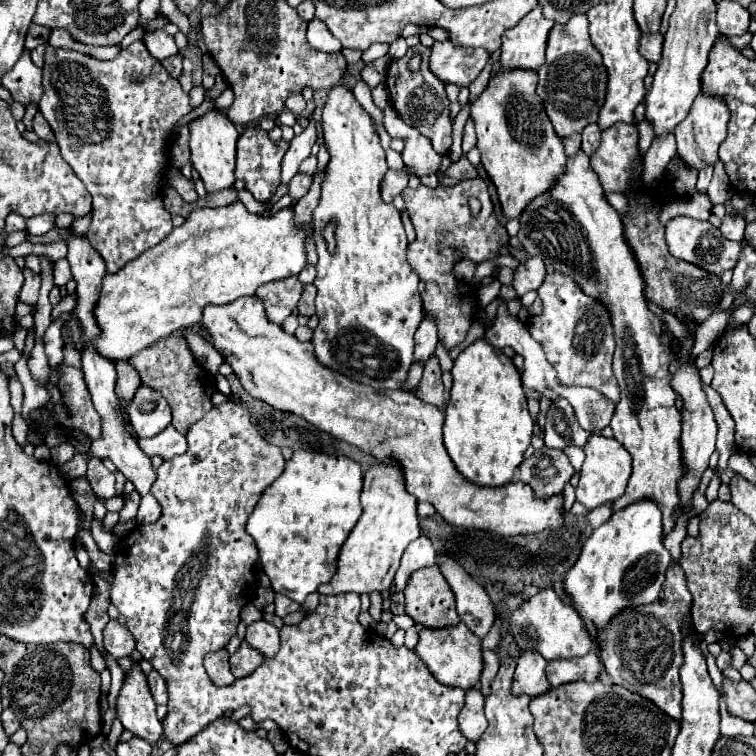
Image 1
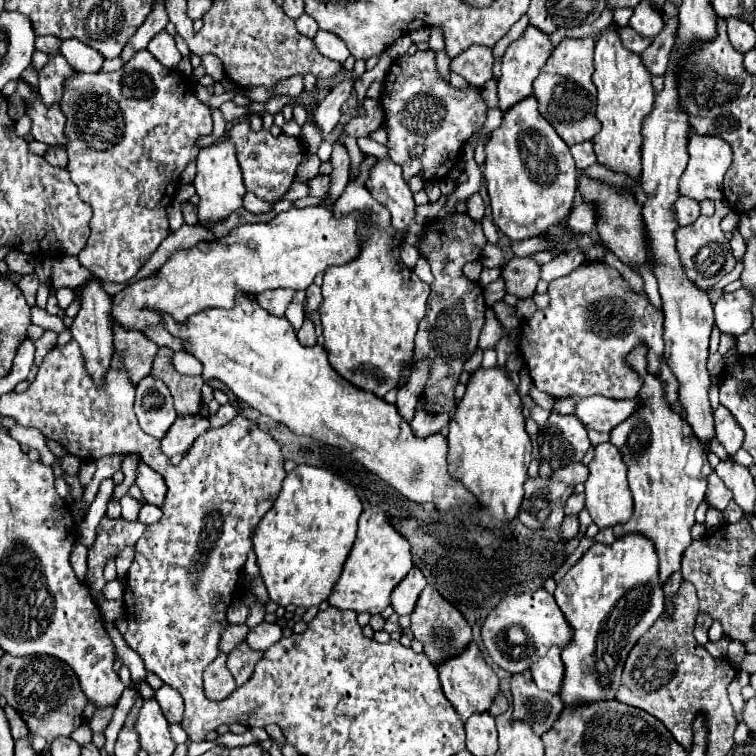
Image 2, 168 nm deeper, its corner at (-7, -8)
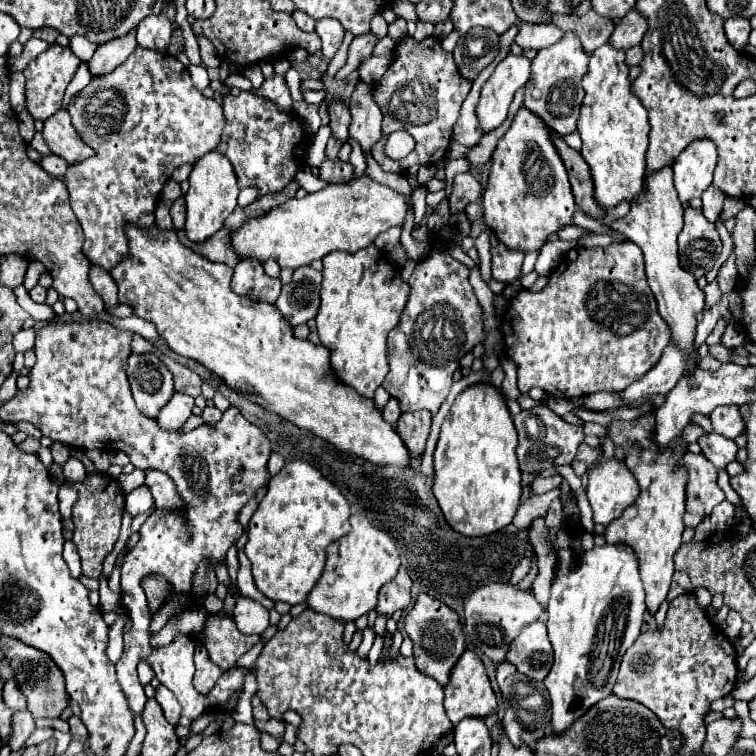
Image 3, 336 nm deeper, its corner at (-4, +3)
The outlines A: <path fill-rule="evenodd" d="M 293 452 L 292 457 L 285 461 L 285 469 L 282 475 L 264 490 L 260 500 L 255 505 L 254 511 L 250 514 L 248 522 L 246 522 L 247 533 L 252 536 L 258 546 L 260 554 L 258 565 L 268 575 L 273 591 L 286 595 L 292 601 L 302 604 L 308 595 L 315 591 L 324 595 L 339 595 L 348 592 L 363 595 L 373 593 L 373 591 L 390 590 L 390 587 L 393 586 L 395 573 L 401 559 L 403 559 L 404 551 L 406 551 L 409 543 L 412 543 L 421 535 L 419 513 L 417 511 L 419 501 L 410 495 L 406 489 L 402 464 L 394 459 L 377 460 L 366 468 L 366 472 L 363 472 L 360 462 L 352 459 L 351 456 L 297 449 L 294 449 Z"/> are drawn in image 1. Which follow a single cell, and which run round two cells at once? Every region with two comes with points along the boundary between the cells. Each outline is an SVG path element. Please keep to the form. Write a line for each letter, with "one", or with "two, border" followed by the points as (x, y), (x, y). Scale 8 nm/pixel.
A: two, border (363, 472), (361, 514), (340, 547), (334, 574), (317, 590)

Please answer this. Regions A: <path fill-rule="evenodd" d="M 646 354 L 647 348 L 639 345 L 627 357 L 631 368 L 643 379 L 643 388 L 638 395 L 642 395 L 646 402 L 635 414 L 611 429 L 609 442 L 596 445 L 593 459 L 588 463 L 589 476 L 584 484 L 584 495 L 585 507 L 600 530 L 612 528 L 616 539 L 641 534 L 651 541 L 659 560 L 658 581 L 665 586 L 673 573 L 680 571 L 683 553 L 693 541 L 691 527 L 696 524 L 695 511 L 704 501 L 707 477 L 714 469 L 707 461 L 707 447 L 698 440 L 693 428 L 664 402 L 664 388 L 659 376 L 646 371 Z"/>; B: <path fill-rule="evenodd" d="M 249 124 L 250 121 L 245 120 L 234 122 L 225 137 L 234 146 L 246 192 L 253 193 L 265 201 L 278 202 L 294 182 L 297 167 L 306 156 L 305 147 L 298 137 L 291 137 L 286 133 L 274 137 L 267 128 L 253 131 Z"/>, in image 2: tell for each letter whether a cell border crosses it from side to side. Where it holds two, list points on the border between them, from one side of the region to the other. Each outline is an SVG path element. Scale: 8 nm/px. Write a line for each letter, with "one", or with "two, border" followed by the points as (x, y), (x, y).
A: two, border (609, 442), (618, 450), (627, 469), (626, 478), (633, 502), (630, 517), (612, 528)
B: one

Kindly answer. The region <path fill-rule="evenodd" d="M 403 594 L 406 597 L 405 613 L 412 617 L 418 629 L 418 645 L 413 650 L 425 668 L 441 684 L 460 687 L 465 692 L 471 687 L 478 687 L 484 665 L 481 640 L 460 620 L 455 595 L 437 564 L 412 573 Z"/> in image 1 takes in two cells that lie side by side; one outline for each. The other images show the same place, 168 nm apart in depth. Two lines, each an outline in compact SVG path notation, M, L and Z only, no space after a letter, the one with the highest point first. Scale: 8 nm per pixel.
M437 564L412 573L403 594L406 597L405 613L416 624L441 628L461 621L456 612L455 595Z
M462 620L450 627L433 628L420 624L415 626L418 629L418 645L413 650L439 683L460 687L465 692L471 687L478 687L484 665L481 640L468 630Z

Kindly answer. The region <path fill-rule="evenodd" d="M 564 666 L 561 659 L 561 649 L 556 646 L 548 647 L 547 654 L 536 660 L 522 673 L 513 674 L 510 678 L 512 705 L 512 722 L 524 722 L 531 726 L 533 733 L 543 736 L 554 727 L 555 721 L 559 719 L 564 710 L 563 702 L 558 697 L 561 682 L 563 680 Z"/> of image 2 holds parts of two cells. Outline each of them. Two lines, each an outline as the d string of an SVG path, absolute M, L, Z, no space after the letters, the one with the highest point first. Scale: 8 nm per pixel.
M548 647L547 654L528 667L531 677L542 691L558 694L563 680L564 666L561 659L561 649Z
M529 670L513 674L510 679L512 722L528 724L538 736L547 734L564 710L558 694L536 687Z

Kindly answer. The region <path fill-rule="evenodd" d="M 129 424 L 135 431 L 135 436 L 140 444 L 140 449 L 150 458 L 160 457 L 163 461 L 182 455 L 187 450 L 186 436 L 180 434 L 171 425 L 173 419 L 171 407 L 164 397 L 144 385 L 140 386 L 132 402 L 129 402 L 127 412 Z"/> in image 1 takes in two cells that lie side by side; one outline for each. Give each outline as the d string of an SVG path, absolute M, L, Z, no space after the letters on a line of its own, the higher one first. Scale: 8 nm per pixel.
M144 385L140 386L132 402L129 402L126 414L137 438L159 435L173 419L171 407L164 397Z
M171 424L159 435L152 438L137 438L137 440L144 454L150 458L160 457L163 461L182 455L187 450L186 436L180 434Z

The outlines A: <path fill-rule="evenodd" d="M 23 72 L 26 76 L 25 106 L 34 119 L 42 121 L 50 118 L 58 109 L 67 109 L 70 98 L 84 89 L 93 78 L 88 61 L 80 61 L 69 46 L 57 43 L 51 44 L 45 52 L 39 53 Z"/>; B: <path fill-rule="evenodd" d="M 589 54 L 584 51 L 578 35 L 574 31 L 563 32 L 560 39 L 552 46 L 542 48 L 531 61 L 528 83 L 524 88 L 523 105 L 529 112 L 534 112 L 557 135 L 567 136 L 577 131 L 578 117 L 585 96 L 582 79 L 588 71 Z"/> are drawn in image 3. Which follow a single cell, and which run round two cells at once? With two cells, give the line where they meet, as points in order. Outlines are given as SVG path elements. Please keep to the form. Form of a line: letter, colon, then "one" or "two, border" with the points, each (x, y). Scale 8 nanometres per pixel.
A: two, border (81, 61), (65, 87), (61, 107)
B: one

